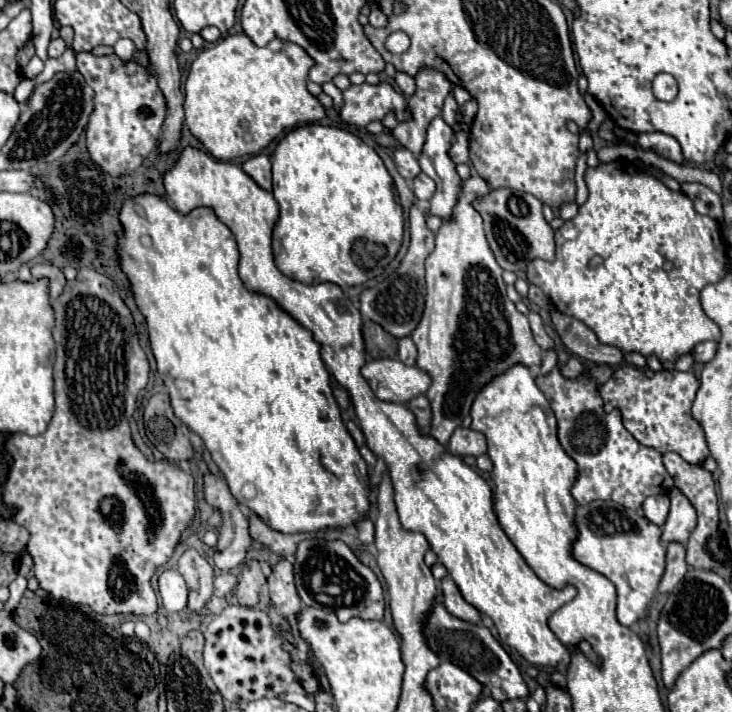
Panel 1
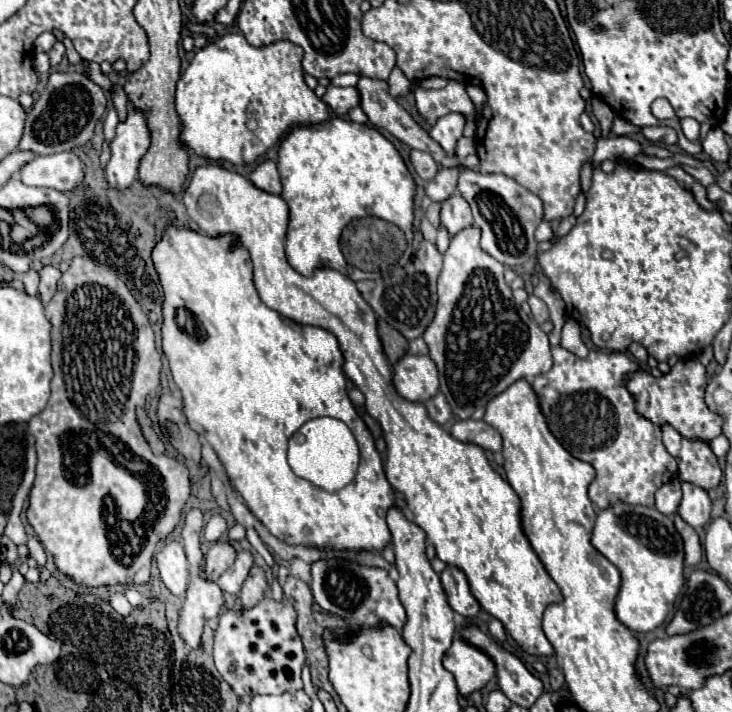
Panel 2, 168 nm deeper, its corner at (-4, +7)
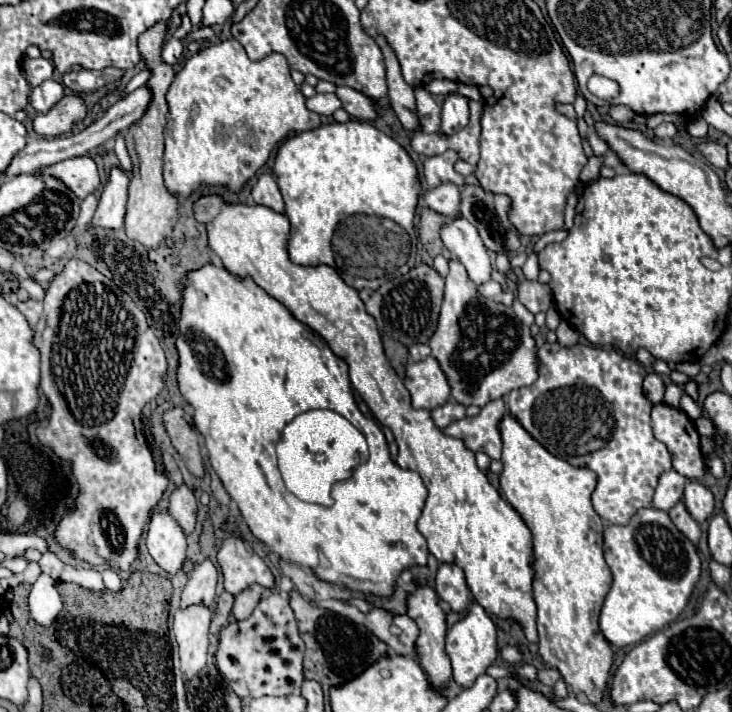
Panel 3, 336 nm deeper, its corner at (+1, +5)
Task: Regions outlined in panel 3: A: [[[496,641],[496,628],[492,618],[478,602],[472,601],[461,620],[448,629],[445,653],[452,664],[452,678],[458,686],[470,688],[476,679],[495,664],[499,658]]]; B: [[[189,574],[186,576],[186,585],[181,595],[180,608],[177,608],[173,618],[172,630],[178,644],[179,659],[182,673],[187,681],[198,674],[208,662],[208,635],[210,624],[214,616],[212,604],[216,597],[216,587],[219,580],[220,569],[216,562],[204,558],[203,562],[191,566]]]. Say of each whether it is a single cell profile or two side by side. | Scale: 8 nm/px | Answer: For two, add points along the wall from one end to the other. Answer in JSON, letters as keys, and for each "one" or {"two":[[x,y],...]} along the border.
{"A":"one","B":{"two":[[180,607],[191,603],[200,603],[211,607]]}}

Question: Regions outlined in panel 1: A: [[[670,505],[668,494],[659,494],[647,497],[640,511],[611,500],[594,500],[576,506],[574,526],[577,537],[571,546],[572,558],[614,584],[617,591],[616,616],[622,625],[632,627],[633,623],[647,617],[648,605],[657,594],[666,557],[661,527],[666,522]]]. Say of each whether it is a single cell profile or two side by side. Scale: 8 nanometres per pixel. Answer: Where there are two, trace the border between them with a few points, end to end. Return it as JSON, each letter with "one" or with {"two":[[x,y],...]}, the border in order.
{"A":{"two":[[639,511],[650,521],[660,527]]}}

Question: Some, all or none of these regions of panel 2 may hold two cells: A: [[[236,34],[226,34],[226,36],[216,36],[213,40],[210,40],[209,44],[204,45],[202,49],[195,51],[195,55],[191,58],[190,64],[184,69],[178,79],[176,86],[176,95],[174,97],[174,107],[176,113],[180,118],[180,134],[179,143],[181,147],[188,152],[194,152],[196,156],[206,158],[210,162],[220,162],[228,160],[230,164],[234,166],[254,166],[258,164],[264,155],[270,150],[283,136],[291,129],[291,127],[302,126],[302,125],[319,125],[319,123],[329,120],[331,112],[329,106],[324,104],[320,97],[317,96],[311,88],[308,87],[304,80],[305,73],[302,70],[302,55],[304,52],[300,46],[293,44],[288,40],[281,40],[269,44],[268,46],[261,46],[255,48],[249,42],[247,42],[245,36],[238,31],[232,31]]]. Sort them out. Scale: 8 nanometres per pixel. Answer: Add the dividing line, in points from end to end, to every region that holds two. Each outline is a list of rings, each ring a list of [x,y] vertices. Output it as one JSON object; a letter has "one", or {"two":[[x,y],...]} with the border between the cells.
{"A":"one"}

